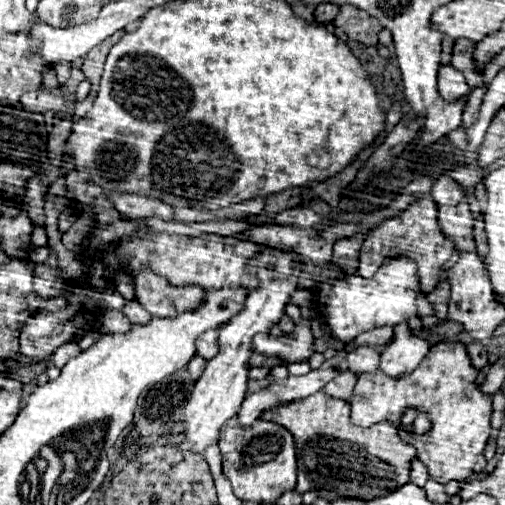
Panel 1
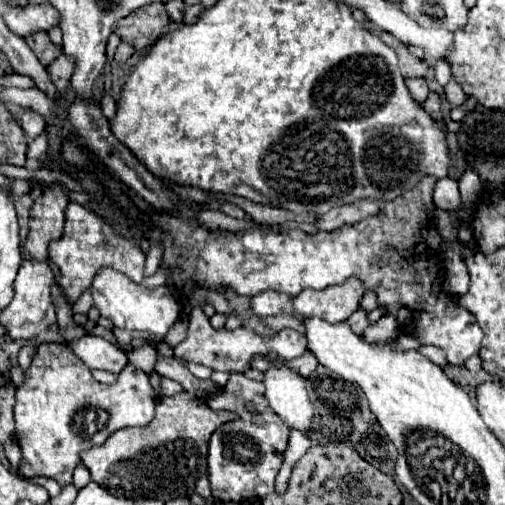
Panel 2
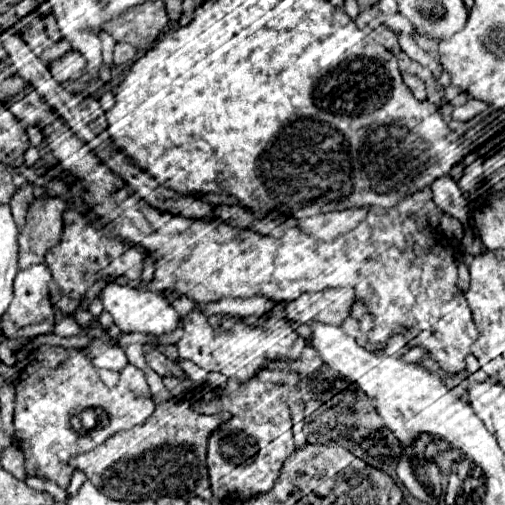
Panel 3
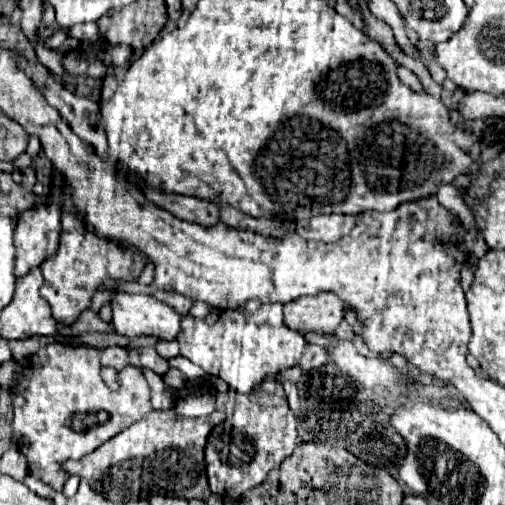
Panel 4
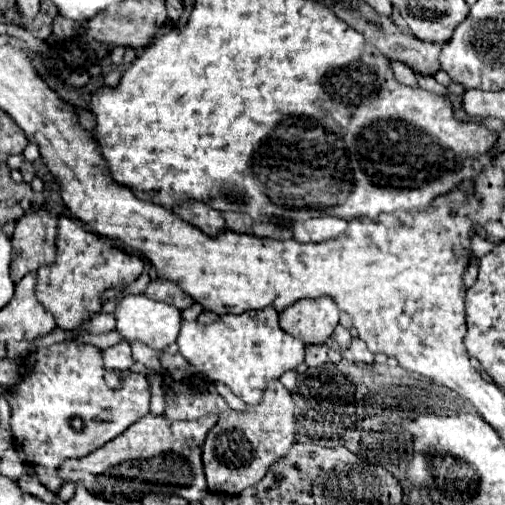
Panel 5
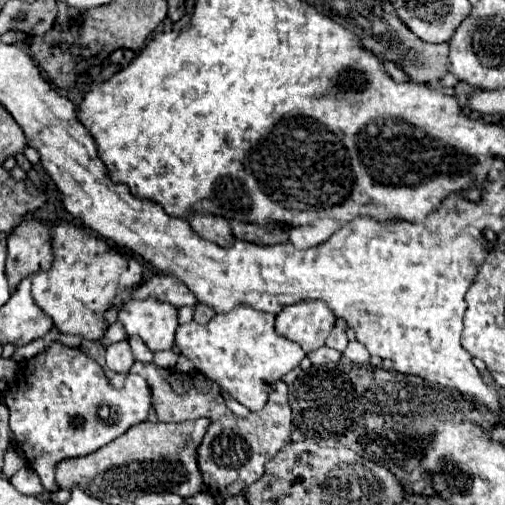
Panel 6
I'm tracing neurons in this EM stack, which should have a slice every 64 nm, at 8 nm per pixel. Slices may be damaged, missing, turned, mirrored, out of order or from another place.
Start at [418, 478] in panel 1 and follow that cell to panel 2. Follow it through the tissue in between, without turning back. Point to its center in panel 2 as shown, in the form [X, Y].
[82, 477]

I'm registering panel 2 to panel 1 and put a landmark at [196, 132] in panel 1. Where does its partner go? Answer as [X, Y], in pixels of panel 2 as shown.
[308, 132]

